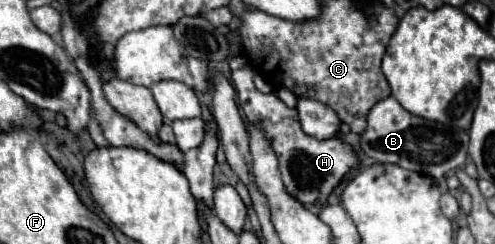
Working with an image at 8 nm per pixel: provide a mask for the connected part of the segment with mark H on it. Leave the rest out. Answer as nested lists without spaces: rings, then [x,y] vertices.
[[[250,66],[232,72],[232,84],[238,92],[238,104],[250,122],[260,122],[264,126],[266,136],[272,142],[274,152],[280,160],[280,172],[286,190],[302,204],[312,204],[312,202],[326,204],[328,194],[338,186],[344,174],[358,164],[354,150],[338,138],[316,140],[304,134],[296,118],[296,110],[288,108],[276,94],[262,94],[260,90],[256,90],[252,78],[254,78],[254,70]]]

